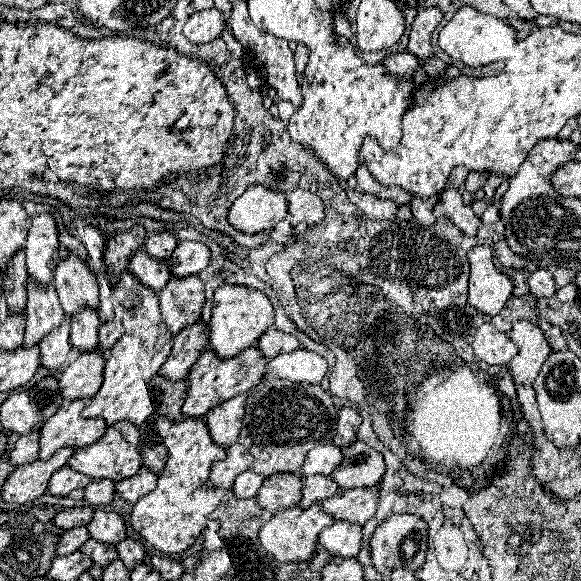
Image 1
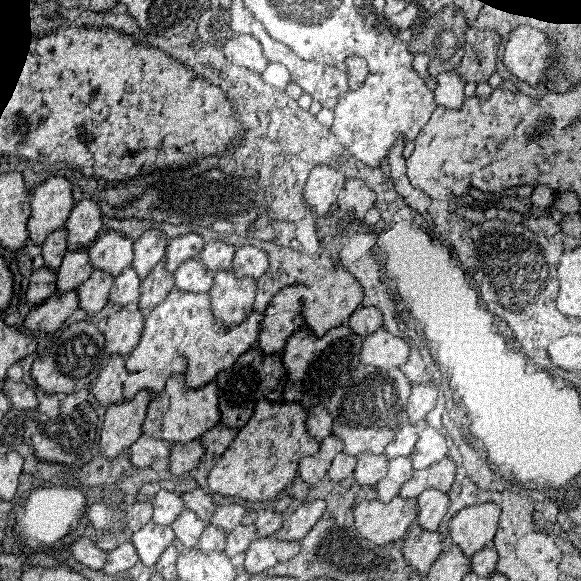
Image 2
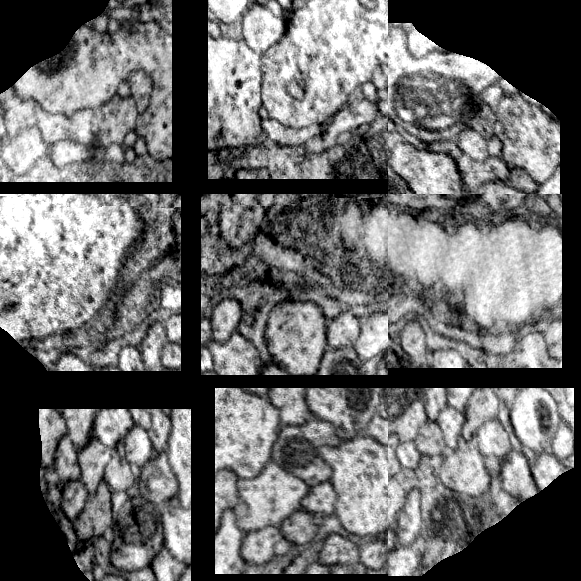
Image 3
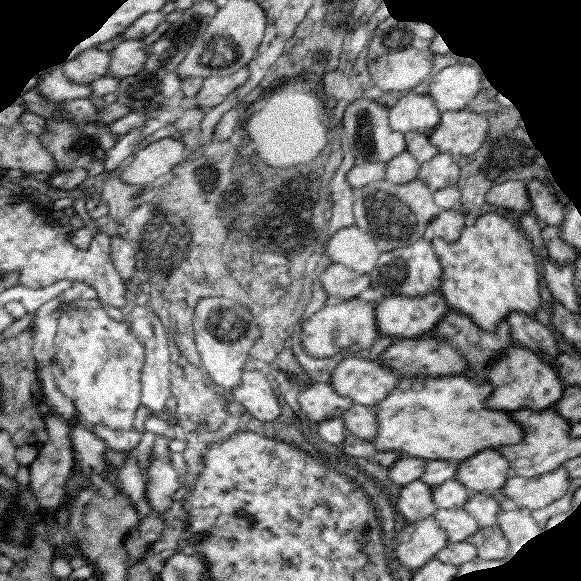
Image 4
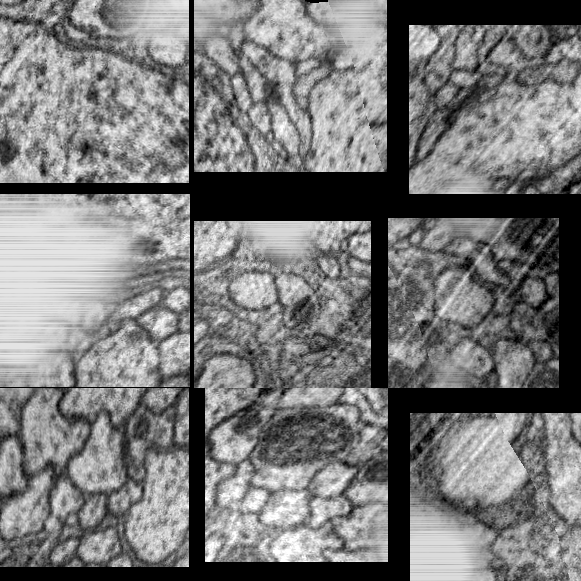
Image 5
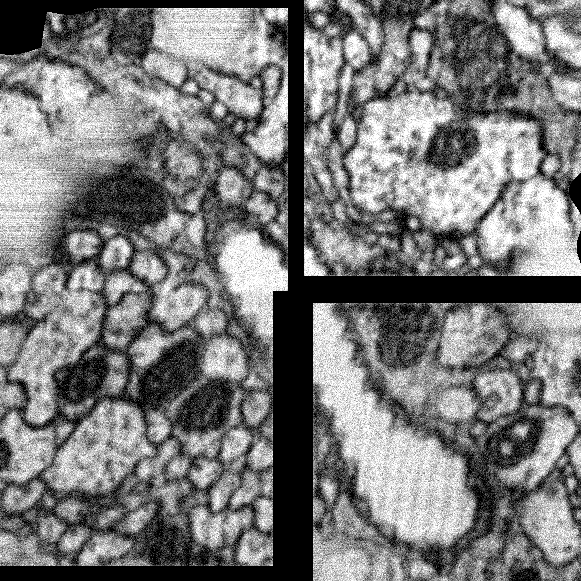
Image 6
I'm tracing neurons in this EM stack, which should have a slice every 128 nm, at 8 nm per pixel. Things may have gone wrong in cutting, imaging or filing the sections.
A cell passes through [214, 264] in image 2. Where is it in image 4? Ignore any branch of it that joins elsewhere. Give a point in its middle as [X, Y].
[330, 432]

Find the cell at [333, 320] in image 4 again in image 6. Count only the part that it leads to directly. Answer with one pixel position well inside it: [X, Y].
[178, 296]

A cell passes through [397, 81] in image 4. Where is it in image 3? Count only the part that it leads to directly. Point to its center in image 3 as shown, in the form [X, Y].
[534, 417]

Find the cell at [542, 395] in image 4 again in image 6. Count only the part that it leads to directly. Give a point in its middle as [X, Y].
[15, 453]

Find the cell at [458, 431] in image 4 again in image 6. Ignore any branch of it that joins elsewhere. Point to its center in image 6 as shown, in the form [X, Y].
[63, 316]

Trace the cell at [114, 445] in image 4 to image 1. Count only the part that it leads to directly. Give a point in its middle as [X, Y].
[302, 57]

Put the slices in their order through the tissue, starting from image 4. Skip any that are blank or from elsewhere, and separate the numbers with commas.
4, 5, 1, 3, 2, 6

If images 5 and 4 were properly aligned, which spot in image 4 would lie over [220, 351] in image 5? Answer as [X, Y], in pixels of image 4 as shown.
[298, 366]

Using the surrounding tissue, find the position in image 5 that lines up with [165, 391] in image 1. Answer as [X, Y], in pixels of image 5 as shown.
[160, 409]

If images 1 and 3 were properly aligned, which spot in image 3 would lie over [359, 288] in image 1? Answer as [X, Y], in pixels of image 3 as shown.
[366, 228]

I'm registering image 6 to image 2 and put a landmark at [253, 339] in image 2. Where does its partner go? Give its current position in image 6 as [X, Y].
[90, 344]

